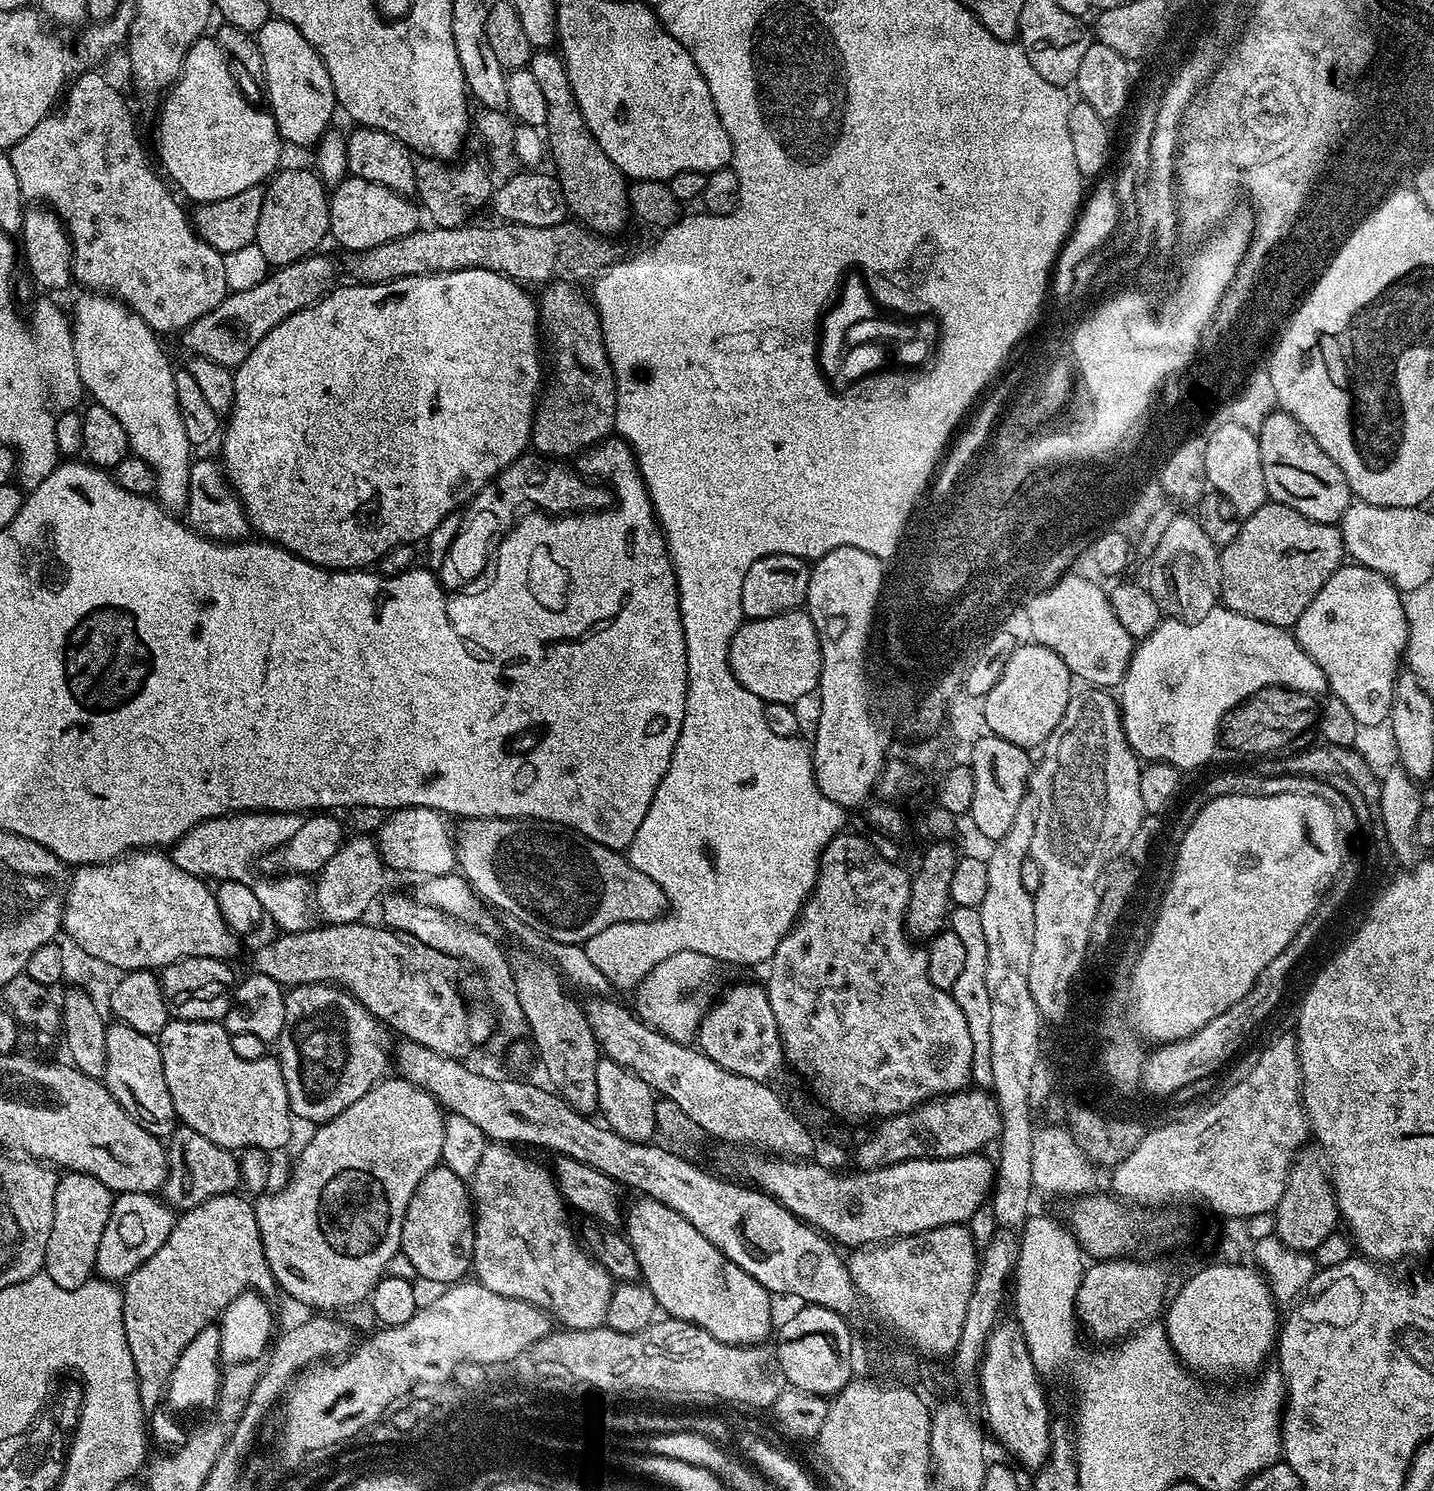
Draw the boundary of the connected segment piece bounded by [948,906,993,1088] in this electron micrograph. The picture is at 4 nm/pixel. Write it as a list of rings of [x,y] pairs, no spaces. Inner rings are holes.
[[[958,907],[951,909],[948,917],[948,926],[951,932],[957,934],[965,947],[965,969],[959,976],[951,994],[955,1002],[966,1016],[967,1026],[970,1029],[970,1040],[973,1043],[972,1079],[980,1088],[991,1087],[993,1082],[993,1054],[991,1053],[991,1005],[986,991],[986,971],[989,966],[987,959],[986,934],[983,933],[982,918],[979,909],[974,907]]]

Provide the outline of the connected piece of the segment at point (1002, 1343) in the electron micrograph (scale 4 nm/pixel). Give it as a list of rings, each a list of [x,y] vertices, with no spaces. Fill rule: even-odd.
[[[1004,1318],[992,1329],[990,1338],[984,1347],[984,1360],[980,1364],[978,1385],[980,1396],[984,1399],[984,1416],[988,1419],[988,1428],[996,1435],[1001,1446],[1024,1468],[1038,1470],[1048,1461],[1052,1445],[1052,1425],[1048,1420],[1048,1400],[1044,1397],[1042,1377],[1034,1362],[1030,1362],[1030,1350],[1026,1350],[1026,1338],[1015,1319]]]

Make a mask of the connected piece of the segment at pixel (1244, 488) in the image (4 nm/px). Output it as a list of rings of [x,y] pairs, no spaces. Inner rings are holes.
[[[1231,422],[1220,424],[1208,436],[1202,448],[1204,461],[1204,478],[1211,491],[1221,492],[1234,506],[1236,515],[1243,518],[1254,514],[1262,505],[1269,503],[1270,497],[1266,490],[1266,478],[1262,478],[1262,454],[1258,450],[1259,435],[1242,425]]]

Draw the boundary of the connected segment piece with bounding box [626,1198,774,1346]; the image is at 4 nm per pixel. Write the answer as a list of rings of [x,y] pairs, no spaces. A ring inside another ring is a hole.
[[[639,1198],[632,1205],[627,1205],[626,1208],[626,1235],[630,1246],[634,1250],[634,1258],[638,1258],[638,1266],[640,1267],[640,1275],[643,1283],[648,1285],[648,1289],[654,1294],[657,1305],[661,1309],[664,1308],[669,1317],[674,1320],[685,1320],[691,1324],[697,1324],[702,1330],[706,1330],[714,1338],[718,1338],[718,1342],[726,1342],[727,1344],[764,1344],[765,1341],[773,1335],[774,1324],[772,1328],[772,1300],[774,1301],[773,1293],[768,1292],[758,1281],[753,1278],[750,1274],[746,1274],[746,1270],[742,1270],[734,1262],[730,1262],[730,1258],[726,1258],[726,1254],[722,1254],[716,1249],[709,1240],[702,1238],[702,1234],[698,1234],[698,1230],[694,1230],[694,1226],[690,1226],[690,1222],[686,1222],[686,1218],[682,1218],[682,1214],[678,1214],[678,1210],[674,1210],[670,1206],[666,1206],[662,1202],[657,1200],[650,1200],[647,1198]]]

